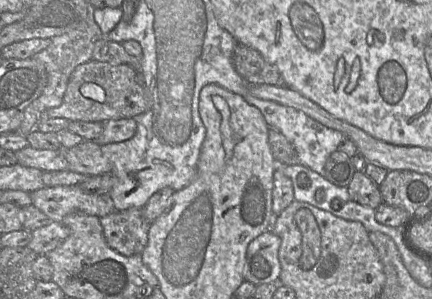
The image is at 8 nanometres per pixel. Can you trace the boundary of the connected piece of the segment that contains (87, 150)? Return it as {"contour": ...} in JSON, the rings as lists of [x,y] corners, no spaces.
{"contour":[[[83,140],[65,152],[68,170],[86,176],[112,173],[112,164],[95,141]]]}

